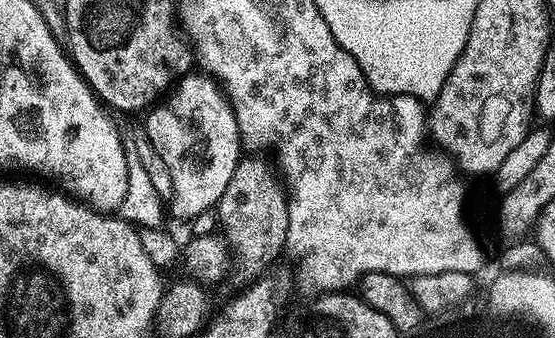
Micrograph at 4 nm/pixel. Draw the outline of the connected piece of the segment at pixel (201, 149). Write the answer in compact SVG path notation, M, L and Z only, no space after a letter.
M189 72L180 79L178 85L161 101L147 111L148 119L144 128L148 132L146 140L158 150L170 172L172 181L172 197L170 214L185 220L194 219L200 212L215 207L220 201L222 192L226 192L226 184L230 184L230 176L234 176L234 168L242 157L242 143L236 117L232 105L224 91L211 77L200 72Z

